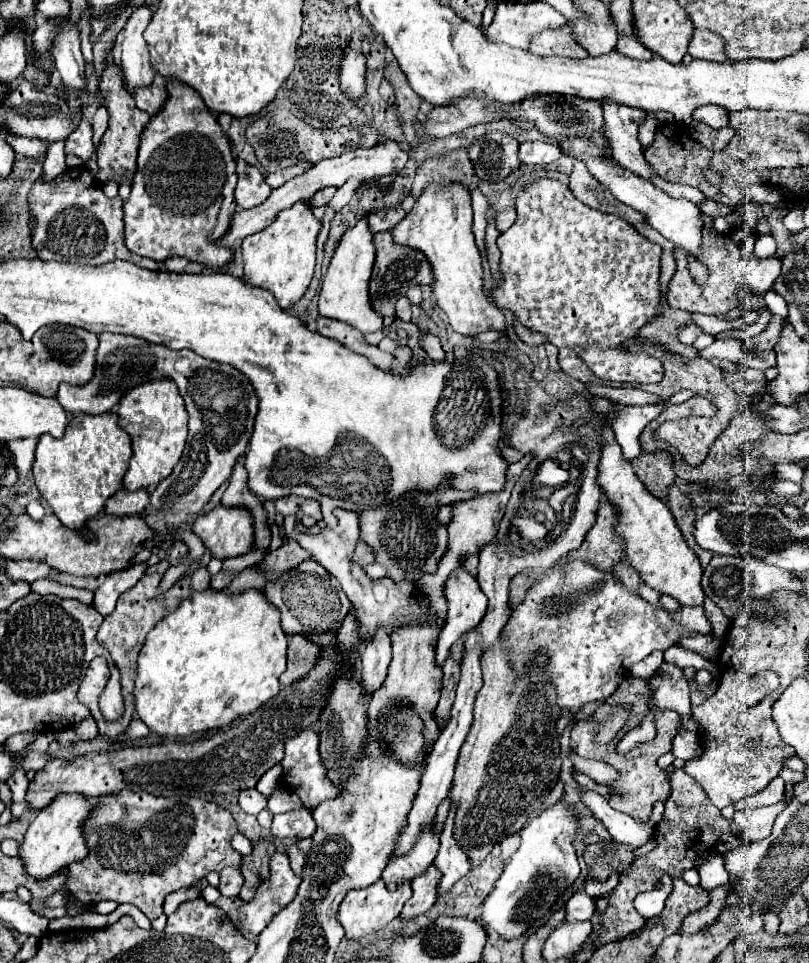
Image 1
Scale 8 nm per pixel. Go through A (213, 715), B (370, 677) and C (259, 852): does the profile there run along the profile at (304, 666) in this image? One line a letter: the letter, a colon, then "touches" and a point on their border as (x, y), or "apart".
A: touches (286, 663)
B: apart
C: apart

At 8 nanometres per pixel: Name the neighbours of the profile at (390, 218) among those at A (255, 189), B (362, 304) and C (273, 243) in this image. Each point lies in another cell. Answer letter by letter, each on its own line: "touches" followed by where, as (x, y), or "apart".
A: apart
B: touches (369, 224)
C: apart

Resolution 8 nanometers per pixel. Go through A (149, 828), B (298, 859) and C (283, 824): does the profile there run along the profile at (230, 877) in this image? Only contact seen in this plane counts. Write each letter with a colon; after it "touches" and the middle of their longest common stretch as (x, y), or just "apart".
A: touches (229, 866)
B: apart
C: apart

